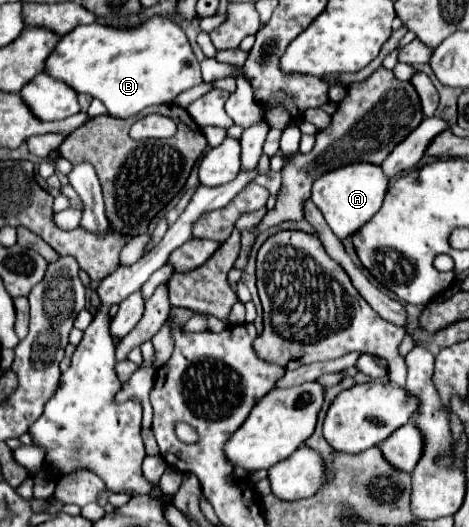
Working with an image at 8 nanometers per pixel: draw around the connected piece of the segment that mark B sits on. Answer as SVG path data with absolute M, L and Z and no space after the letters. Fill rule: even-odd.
M151 16L139 26L133 28L113 28L99 22L79 26L73 32L65 34L57 44L55 52L47 58L45 72L57 80L67 82L75 92L87 92L93 98L99 98L111 116L129 118L155 104L171 104L177 94L201 84L199 62L189 46L189 40L179 24L165 16Z

